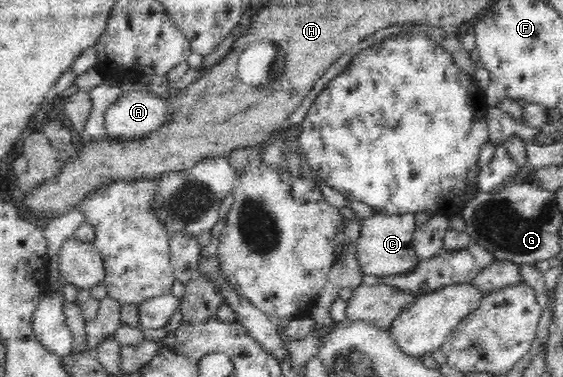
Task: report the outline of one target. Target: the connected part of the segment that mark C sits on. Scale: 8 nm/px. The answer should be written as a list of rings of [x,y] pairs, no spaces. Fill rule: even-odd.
[[[407,213],[399,216],[376,214],[367,217],[362,222],[360,236],[356,249],[359,265],[367,275],[376,275],[378,278],[401,275],[413,271],[421,259],[413,245],[413,236],[417,229],[415,214]]]

